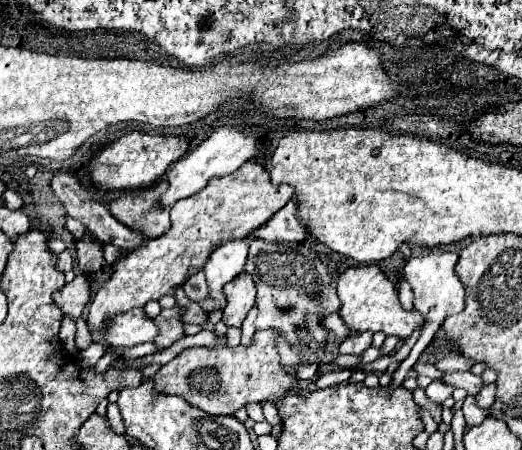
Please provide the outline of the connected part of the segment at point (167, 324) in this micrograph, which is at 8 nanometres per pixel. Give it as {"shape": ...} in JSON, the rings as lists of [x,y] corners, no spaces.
{"shape":[[[179,308],[161,310],[161,314],[155,318],[155,324],[159,328],[159,334],[155,338],[157,350],[169,348],[175,340],[179,340],[183,336],[183,322],[179,318],[179,312],[181,312]]]}

